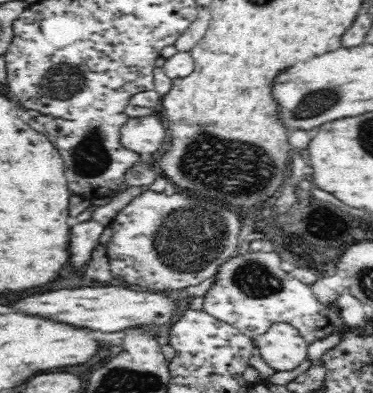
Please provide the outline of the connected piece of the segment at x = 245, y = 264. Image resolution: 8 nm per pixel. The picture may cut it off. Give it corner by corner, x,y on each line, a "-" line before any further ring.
247,251
223,262
203,296
202,311
221,322
230,323
245,335
255,338
268,330
272,323
293,325
308,345
332,333
348,328
336,305
321,305
312,287
301,283
292,273
281,269
280,253
275,251

